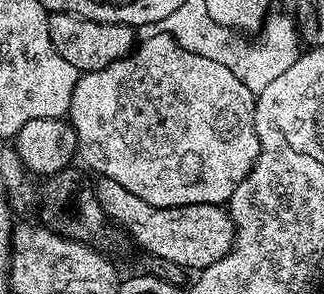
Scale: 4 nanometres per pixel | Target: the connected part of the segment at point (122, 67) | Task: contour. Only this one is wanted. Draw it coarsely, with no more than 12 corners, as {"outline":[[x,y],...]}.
{"outline":[[168,33],[80,76],[78,156],[153,207],[226,206],[256,94]]}

